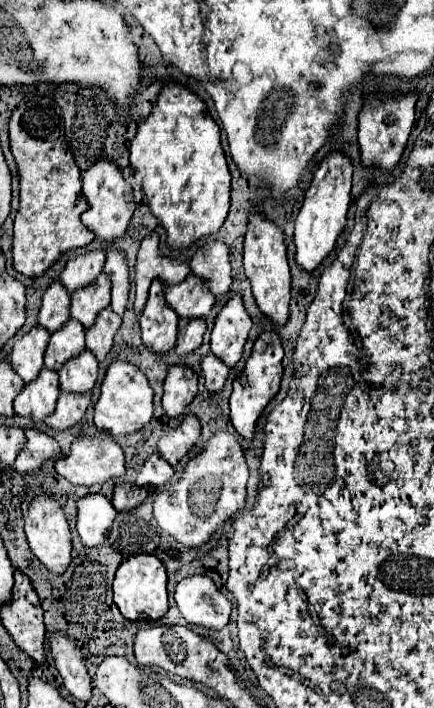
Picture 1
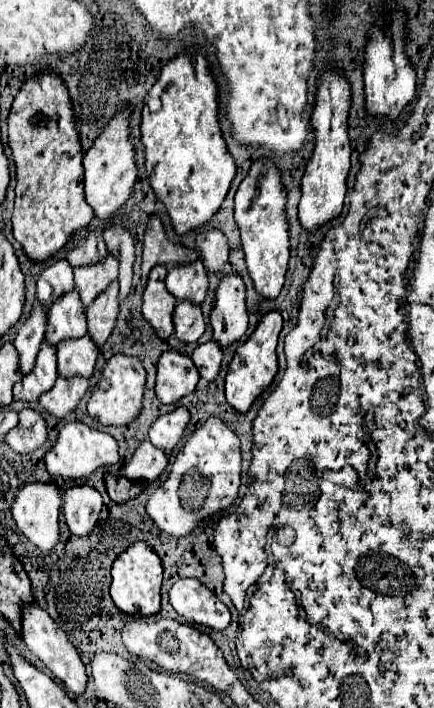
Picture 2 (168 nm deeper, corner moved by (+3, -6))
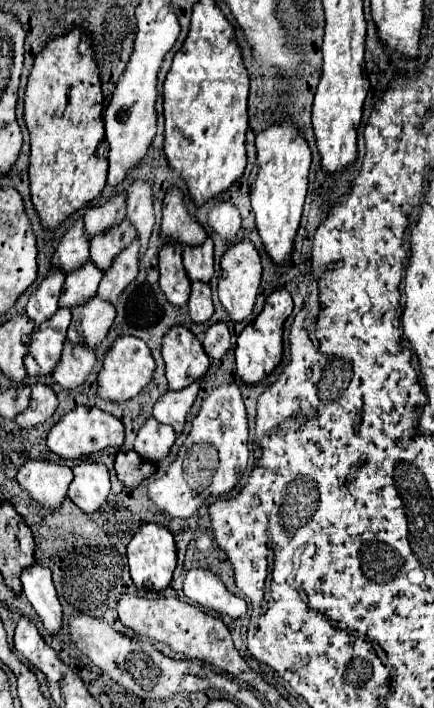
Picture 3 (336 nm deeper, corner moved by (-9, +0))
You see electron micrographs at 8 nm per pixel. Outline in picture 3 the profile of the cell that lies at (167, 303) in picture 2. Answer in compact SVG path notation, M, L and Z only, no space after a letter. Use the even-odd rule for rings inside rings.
M168 242L166 246L162 246L158 254L158 270L160 270L158 284L166 300L174 306L186 306L190 296L190 280L184 274L180 244Z

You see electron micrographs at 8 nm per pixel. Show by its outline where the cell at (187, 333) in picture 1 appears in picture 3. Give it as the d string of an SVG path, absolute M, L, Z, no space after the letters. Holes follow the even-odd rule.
M192 282L192 294L188 300L188 308L190 308L190 320L194 324L202 324L210 320L210 316L214 314L214 306L212 306L208 284Z

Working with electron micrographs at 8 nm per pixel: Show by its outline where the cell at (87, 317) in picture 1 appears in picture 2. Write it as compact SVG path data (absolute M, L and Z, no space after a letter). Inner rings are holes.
M108 252L100 264L88 264L84 268L74 268L76 290L80 292L82 304L88 306L100 292L108 288L108 284L118 276L118 260Z

